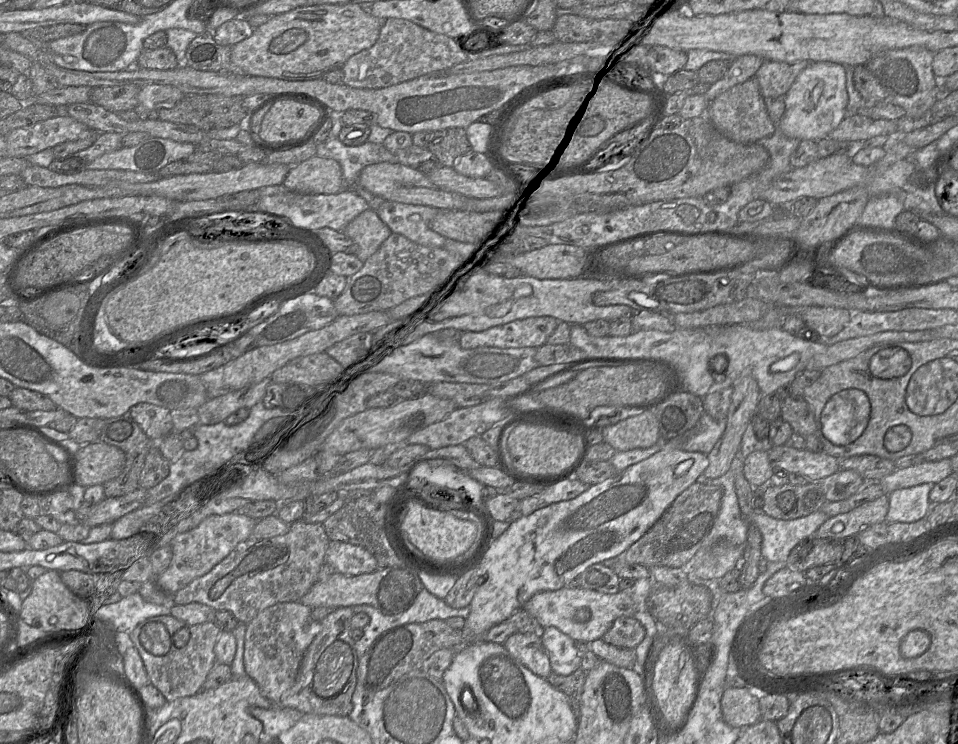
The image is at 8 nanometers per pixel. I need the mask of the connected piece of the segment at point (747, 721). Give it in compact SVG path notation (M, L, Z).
M726 688L721 710L725 722L734 728L747 728L763 720L759 698L746 688Z

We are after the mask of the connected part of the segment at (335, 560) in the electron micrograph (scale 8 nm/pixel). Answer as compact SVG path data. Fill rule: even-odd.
M331 542L326 553L326 563L337 573L363 575L379 569L376 558L366 549L345 543Z

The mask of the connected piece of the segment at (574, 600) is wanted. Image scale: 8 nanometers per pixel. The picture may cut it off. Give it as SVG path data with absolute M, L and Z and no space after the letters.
M563 587L555 591L542 591L533 595L522 608L535 618L542 628L556 627L576 643L591 643L602 639L619 617L634 617L636 604L630 591L603 594L583 588Z

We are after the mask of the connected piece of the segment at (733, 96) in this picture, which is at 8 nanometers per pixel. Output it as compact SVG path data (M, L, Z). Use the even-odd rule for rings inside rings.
M757 79L736 85L713 100L710 103L710 120L727 138L736 143L747 145L771 136L777 128L768 113Z

